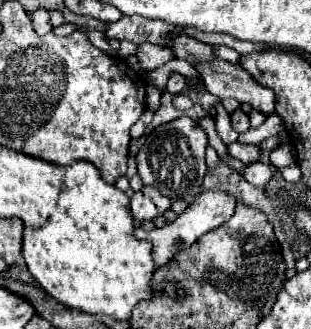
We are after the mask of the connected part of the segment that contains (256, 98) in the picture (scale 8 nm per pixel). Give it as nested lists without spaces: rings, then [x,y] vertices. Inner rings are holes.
[[[212,59],[208,63],[196,63],[194,69],[206,85],[206,91],[212,95],[220,99],[232,97],[238,103],[250,103],[254,109],[264,111],[266,115],[274,111],[274,93],[254,81],[240,65]]]

